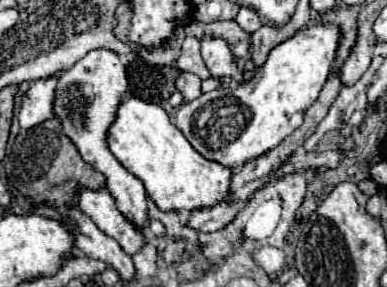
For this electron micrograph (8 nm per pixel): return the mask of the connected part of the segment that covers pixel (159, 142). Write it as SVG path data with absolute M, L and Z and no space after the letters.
M127 98L117 112L117 122L109 128L107 142L113 156L145 184L147 194L163 212L211 208L231 198L233 170L203 158L157 104Z

